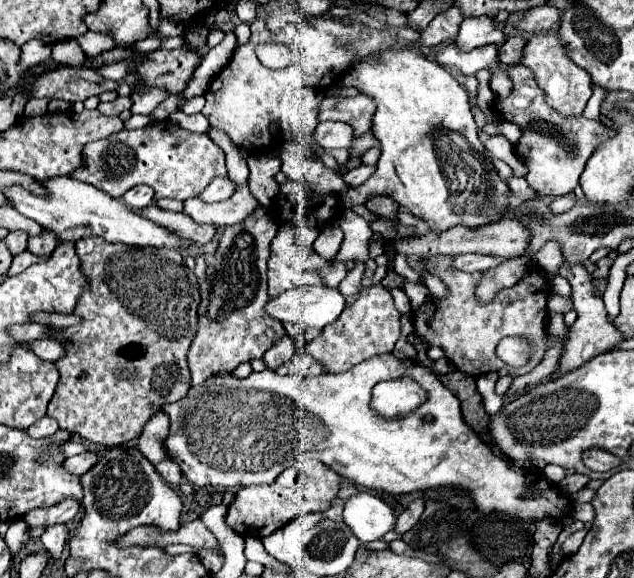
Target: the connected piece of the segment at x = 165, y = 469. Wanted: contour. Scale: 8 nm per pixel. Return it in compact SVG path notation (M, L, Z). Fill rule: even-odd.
M167 459L167 461L161 461L159 465L155 465L155 469L159 469L159 473L163 475L163 479L171 485L171 487L179 487L181 485L181 479L183 479L183 473L181 473L181 469L179 469L179 465L175 463L175 461L171 461L171 459Z

